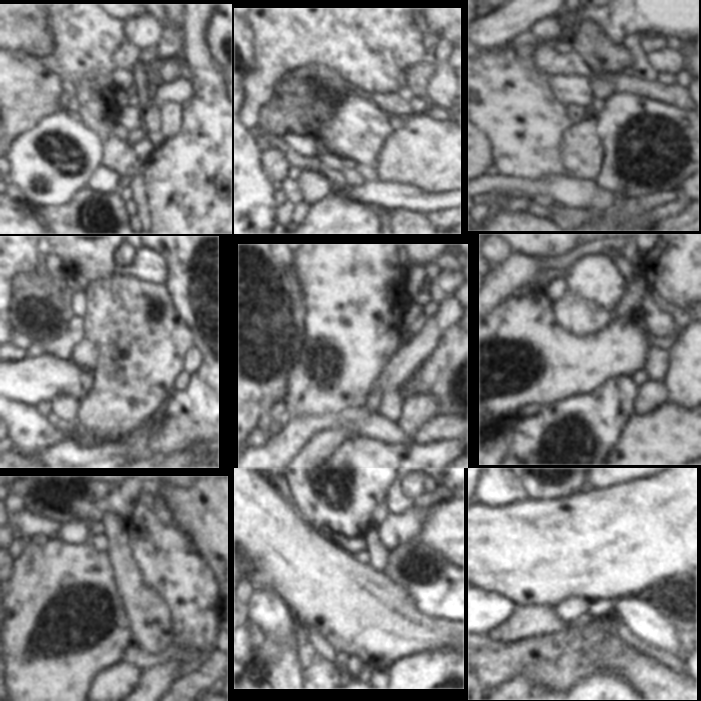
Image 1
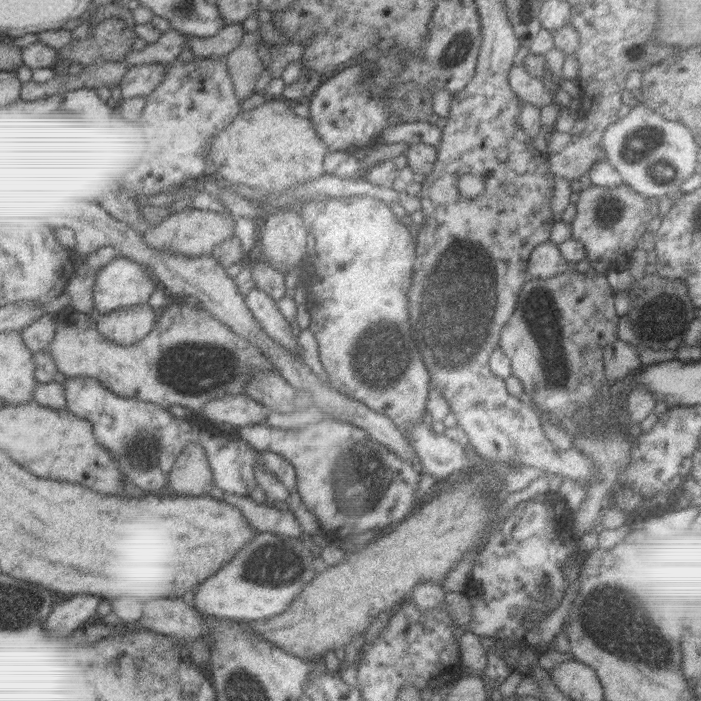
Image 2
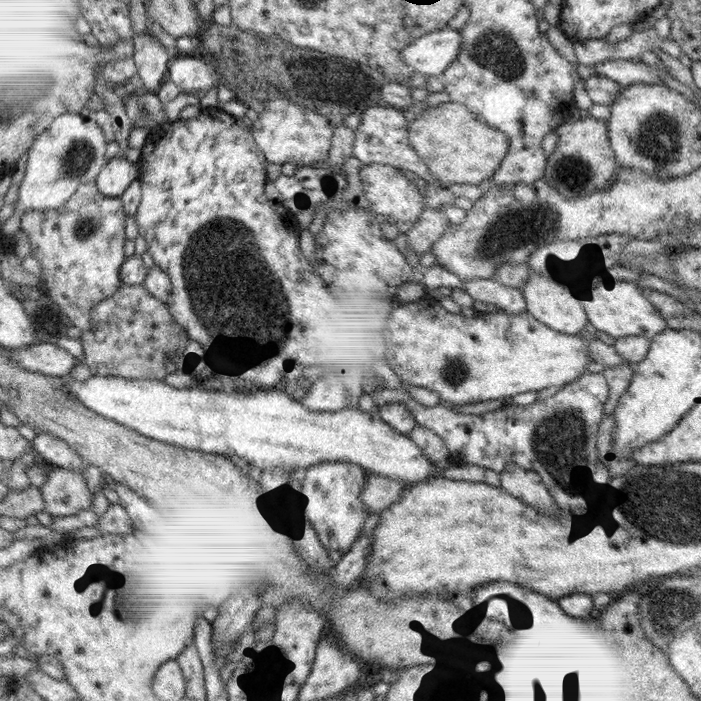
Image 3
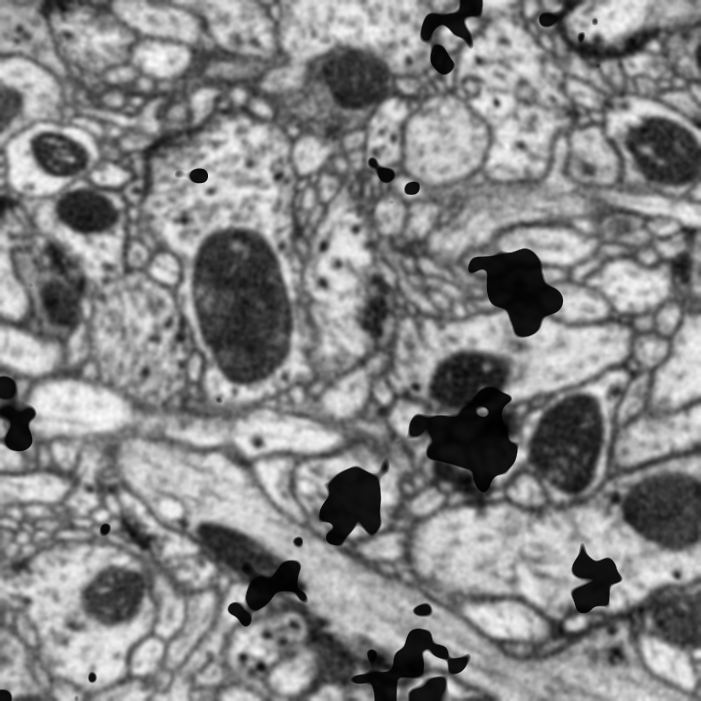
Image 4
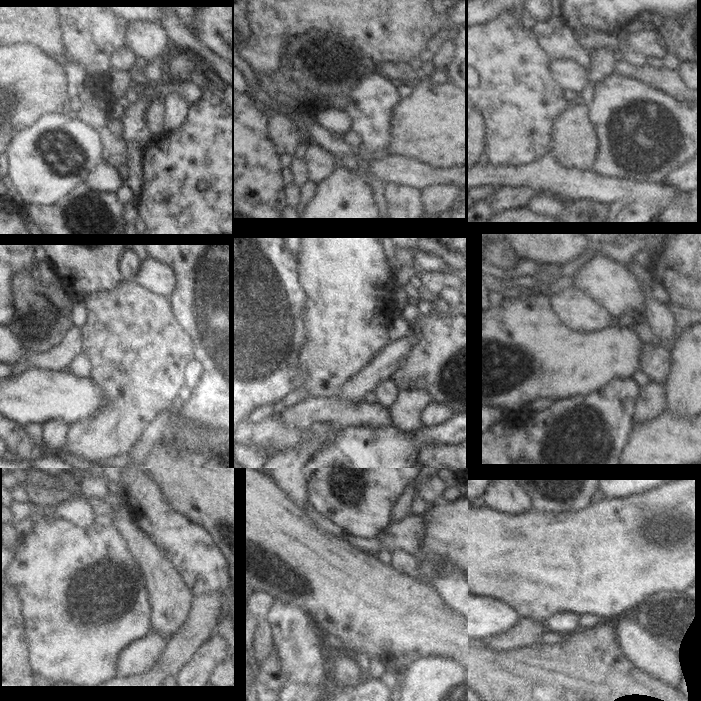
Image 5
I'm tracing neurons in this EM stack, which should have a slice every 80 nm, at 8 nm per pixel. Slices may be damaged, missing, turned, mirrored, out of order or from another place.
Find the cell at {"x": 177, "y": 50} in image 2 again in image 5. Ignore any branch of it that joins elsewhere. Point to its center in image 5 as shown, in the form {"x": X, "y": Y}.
{"x": 560, "y": 45}

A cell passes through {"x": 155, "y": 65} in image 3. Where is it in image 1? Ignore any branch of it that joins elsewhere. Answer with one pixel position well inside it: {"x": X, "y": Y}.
{"x": 143, "y": 30}

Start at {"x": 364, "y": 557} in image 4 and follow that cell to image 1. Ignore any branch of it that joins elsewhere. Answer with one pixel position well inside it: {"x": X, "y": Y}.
{"x": 397, "y": 528}

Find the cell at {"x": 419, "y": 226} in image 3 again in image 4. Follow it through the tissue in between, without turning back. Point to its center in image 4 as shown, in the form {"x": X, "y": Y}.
{"x": 422, "y": 216}

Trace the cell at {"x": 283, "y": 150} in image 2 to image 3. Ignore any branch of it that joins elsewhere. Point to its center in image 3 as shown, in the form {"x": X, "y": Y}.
{"x": 460, "y": 150}

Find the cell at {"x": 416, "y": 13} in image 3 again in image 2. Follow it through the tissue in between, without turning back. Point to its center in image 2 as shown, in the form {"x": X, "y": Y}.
{"x": 238, "y": 1}

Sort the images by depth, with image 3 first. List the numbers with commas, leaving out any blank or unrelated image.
3, 4, 5, 1, 2

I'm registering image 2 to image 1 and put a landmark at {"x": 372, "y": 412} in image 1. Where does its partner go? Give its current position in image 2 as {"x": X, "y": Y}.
{"x": 329, "y": 398}

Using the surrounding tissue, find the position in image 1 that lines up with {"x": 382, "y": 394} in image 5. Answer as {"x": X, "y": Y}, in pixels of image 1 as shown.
{"x": 385, "y": 405}

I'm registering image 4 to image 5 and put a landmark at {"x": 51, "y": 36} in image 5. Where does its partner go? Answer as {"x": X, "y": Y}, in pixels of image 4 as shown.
{"x": 41, "y": 49}

